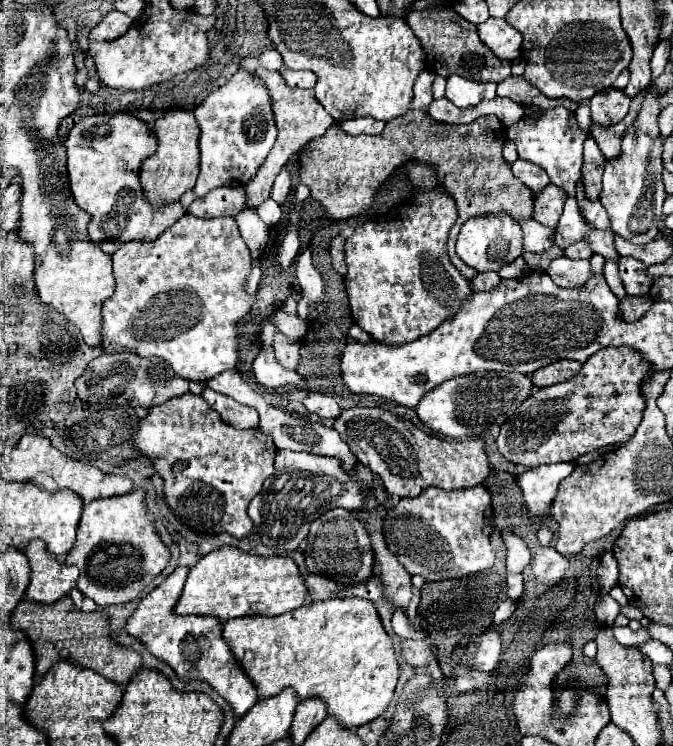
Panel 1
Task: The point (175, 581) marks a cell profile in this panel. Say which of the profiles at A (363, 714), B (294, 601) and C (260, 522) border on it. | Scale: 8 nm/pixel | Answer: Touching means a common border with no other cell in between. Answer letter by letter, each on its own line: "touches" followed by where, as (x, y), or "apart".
A: touches (238, 662)
B: touches (193, 614)
C: apart

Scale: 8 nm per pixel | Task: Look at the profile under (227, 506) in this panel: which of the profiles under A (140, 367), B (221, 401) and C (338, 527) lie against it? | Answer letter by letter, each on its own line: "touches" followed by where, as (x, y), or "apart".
A: touches (168, 399)
B: touches (223, 419)
C: apart

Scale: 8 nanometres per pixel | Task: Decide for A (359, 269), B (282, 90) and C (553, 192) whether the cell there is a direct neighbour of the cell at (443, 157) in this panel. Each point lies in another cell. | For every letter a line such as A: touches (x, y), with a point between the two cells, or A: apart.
A: touches (448, 238)
B: touches (316, 137)
C: touches (533, 206)

